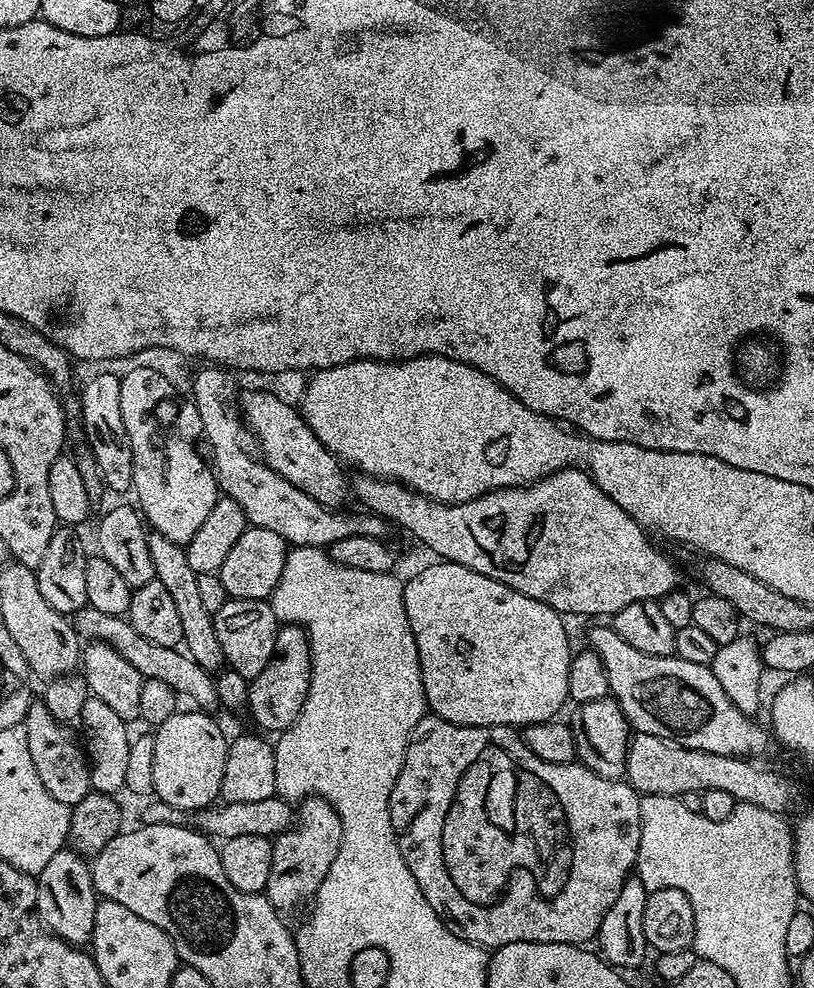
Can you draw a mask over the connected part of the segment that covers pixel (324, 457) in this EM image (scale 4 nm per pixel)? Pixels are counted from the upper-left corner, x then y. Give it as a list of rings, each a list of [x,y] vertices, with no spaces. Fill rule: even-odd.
[[[248,392],[239,397],[238,407],[249,432],[252,433],[263,459],[270,468],[282,474],[290,486],[298,486],[302,494],[310,494],[323,508],[343,509],[350,500],[350,480],[344,477],[345,469],[331,450],[322,446],[310,426],[295,407],[272,392]]]

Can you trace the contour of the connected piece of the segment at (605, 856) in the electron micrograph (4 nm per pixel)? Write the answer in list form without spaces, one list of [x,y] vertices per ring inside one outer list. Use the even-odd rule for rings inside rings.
[[[426,714],[418,722],[418,726],[414,726],[414,730],[408,739],[406,746],[406,758],[402,762],[402,770],[396,779],[394,790],[390,794],[390,818],[392,825],[396,831],[396,841],[400,847],[400,853],[404,861],[410,866],[410,874],[414,874],[414,878],[420,876],[418,886],[422,890],[422,894],[426,898],[426,902],[430,902],[430,906],[434,906],[434,910],[439,916],[444,917],[445,921],[454,929],[457,936],[464,940],[469,940],[471,944],[478,944],[488,950],[495,950],[502,947],[503,944],[510,942],[554,942],[555,944],[579,944],[587,945],[588,939],[595,937],[599,933],[602,926],[602,918],[606,918],[606,910],[610,910],[610,906],[614,906],[614,898],[618,898],[618,890],[622,890],[622,886],[633,875],[634,869],[637,867],[640,859],[640,802],[642,796],[637,792],[631,784],[623,779],[607,780],[600,777],[594,770],[587,768],[584,764],[573,762],[571,764],[551,764],[542,758],[538,758],[538,754],[534,754],[534,750],[530,750],[526,746],[523,735],[515,727],[503,724],[502,726],[462,726],[454,722],[446,722],[441,716]],[[472,920],[488,920],[488,924],[472,924]]]

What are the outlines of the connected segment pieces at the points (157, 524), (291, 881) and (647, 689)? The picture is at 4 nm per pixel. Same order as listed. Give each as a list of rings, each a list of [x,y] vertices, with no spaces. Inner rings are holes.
[[[132,368],[128,373],[120,376],[118,398],[122,402],[122,422],[126,425],[134,454],[131,491],[136,492],[137,501],[135,500],[135,503],[151,531],[170,538],[170,542],[178,542],[186,546],[190,542],[190,538],[194,538],[194,533],[201,528],[202,522],[206,522],[210,510],[214,510],[214,502],[218,498],[218,485],[215,471],[210,467],[209,461],[207,464],[200,457],[199,450],[196,449],[195,440],[201,439],[204,427],[195,404],[185,402],[177,410],[176,417],[173,418],[169,428],[160,424],[159,418],[156,417],[160,404],[166,403],[171,396],[171,382],[156,368]]]
[[[305,796],[294,812],[291,828],[272,840],[272,865],[266,895],[276,911],[288,914],[299,904],[307,905],[322,886],[322,878],[330,874],[334,858],[342,846],[342,818],[321,796]]]
[[[610,626],[596,628],[588,636],[587,647],[602,658],[602,666],[606,666],[608,691],[616,700],[622,714],[636,732],[654,734],[658,738],[670,741],[671,744],[681,744],[690,750],[706,750],[710,754],[726,754],[727,756],[742,756],[745,758],[760,758],[768,748],[770,732],[753,717],[742,714],[730,698],[726,698],[726,690],[722,690],[718,678],[714,678],[711,667],[697,666],[695,662],[686,662],[677,656],[655,656],[642,654],[642,650],[634,650],[630,642],[622,642],[618,634]]]

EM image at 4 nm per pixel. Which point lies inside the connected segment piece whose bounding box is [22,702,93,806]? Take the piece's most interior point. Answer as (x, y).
(61, 761)

